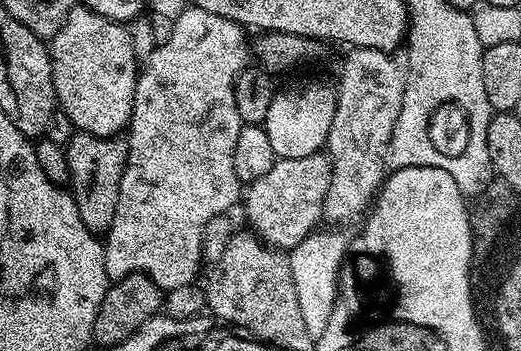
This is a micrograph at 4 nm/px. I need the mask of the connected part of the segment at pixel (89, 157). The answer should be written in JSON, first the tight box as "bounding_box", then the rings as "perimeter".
{"bounding_box":[64,131,129,235],"perimeter":[[[77,131],[64,150],[69,164],[68,184],[79,207],[79,219],[83,219],[83,223],[95,235],[104,234],[115,215],[115,203],[119,203],[119,183],[123,179],[129,142],[121,135],[96,137]]]}

